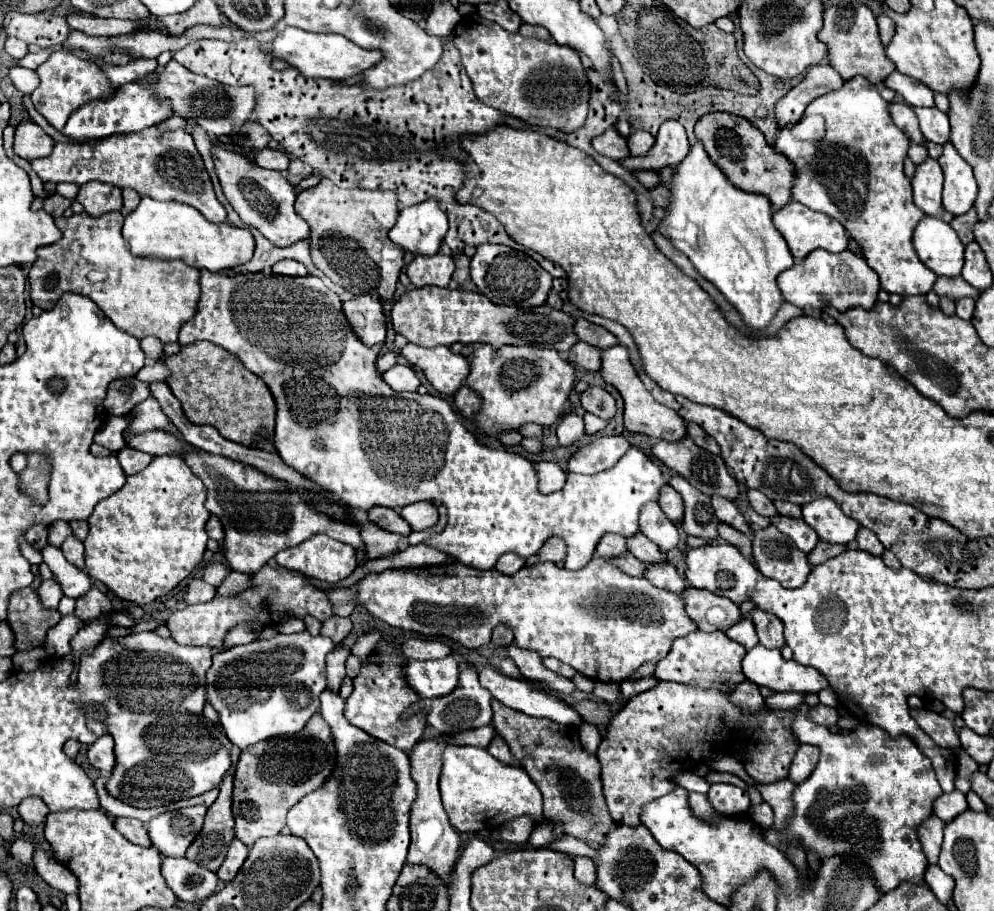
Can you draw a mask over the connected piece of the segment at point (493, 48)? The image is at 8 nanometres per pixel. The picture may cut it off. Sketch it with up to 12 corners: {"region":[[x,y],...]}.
{"region":[[478,14],[454,44],[482,104],[538,128],[584,124],[578,52]]}

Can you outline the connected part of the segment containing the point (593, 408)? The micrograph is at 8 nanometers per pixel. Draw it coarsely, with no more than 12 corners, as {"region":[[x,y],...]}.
{"region":[[590,386],[580,402],[586,412],[610,420],[616,402],[604,388]]}

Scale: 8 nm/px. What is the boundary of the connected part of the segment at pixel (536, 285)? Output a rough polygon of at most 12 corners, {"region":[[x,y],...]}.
{"region":[[480,244],[470,262],[494,304],[540,306],[552,276],[528,254]]}

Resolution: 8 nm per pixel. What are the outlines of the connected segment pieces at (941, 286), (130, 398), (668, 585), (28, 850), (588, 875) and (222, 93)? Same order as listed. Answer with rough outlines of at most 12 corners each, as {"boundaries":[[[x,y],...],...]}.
{"boundaries":[[[960,276],[938,278],[934,292],[958,300],[962,296],[978,298],[978,290]],[[134,378],[114,380],[106,394],[110,416],[128,414],[150,396]],[[648,564],[646,578],[670,592],[682,594],[686,578],[674,564]],[[25,839],[13,840],[9,854],[34,868],[33,844]],[[586,856],[574,858],[574,876],[580,884],[596,882],[594,862]],[[176,60],[158,96],[210,136],[238,132],[256,106],[254,86],[226,86]]]}

